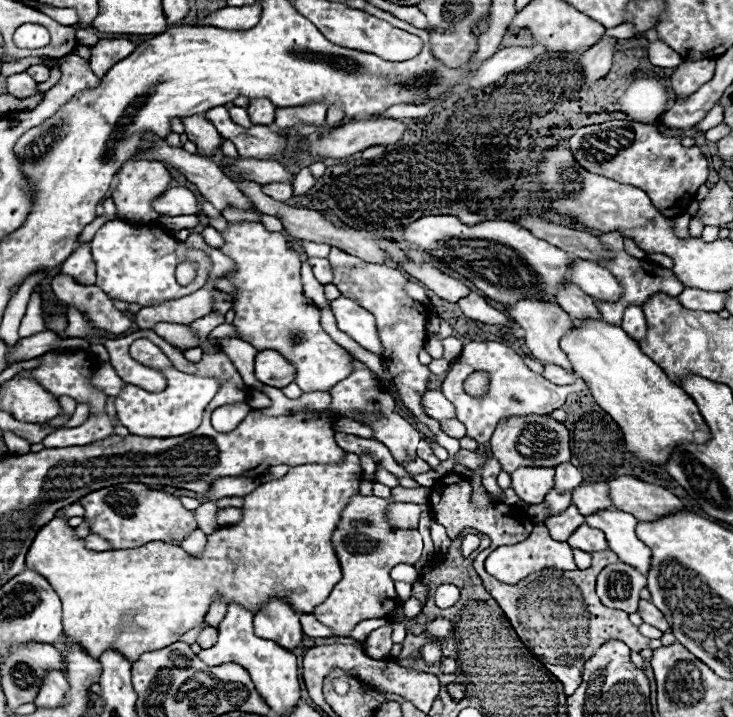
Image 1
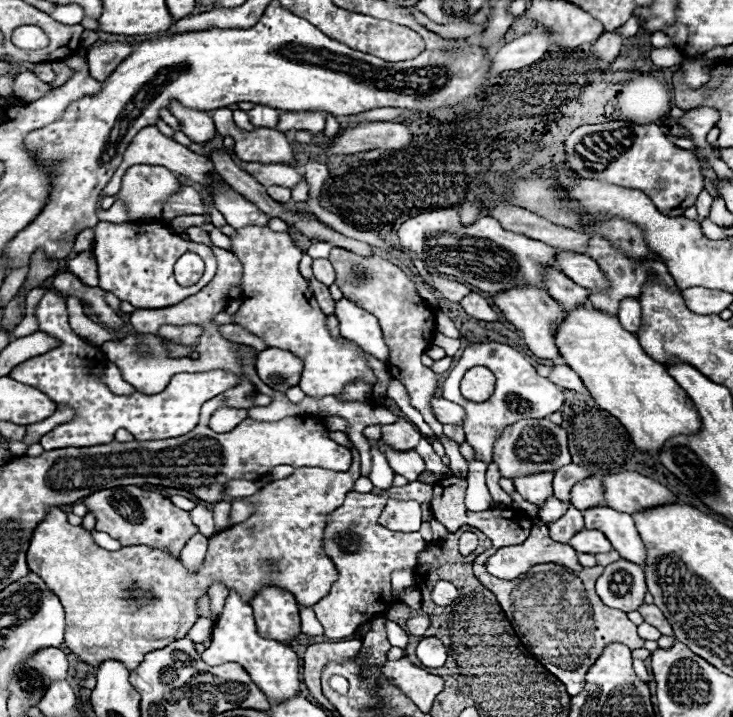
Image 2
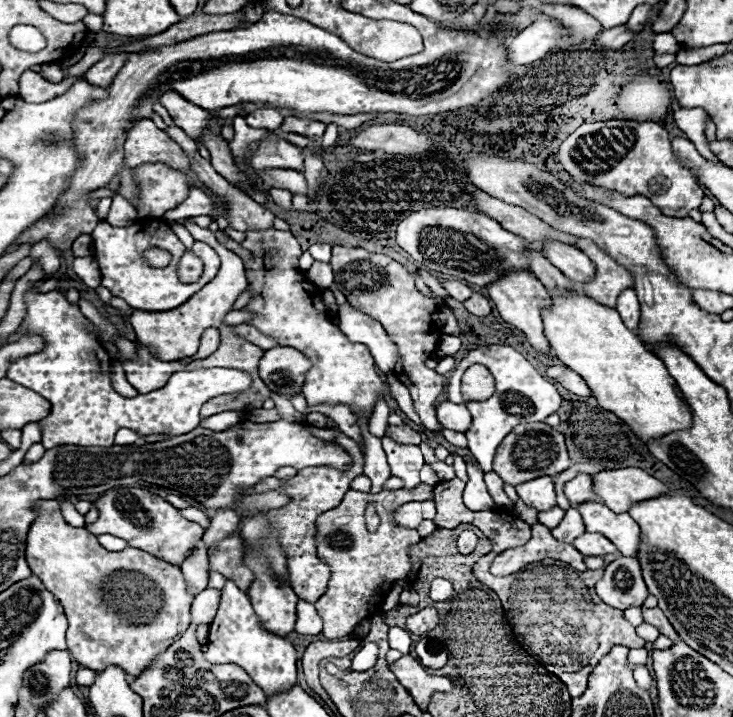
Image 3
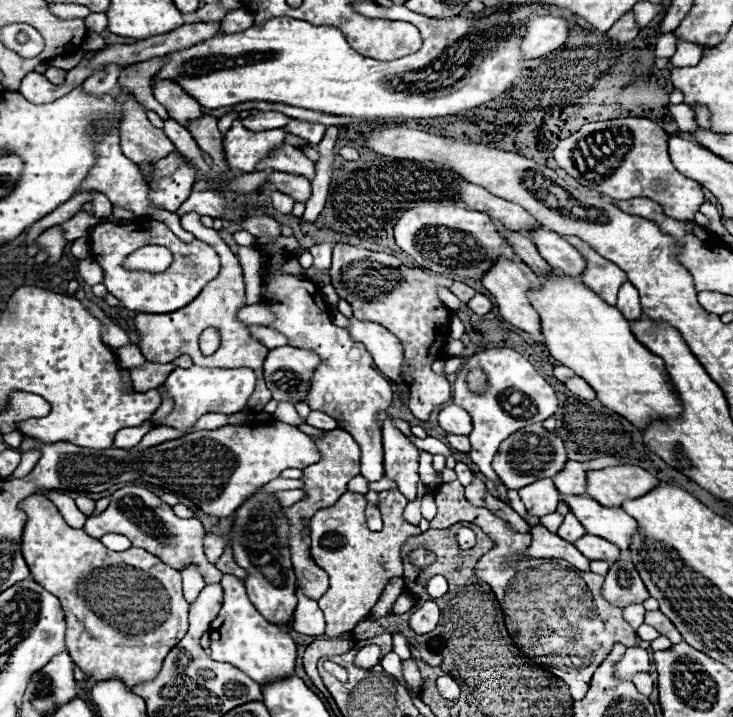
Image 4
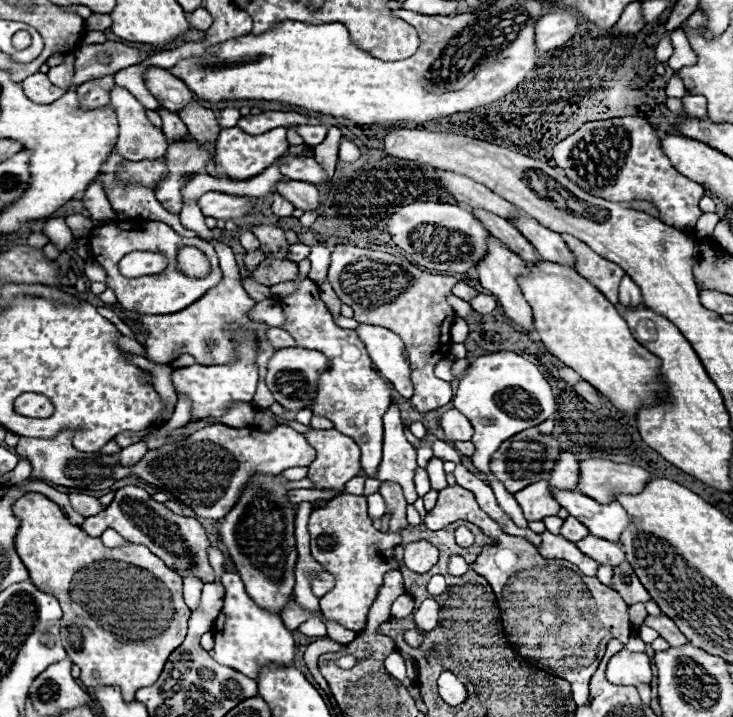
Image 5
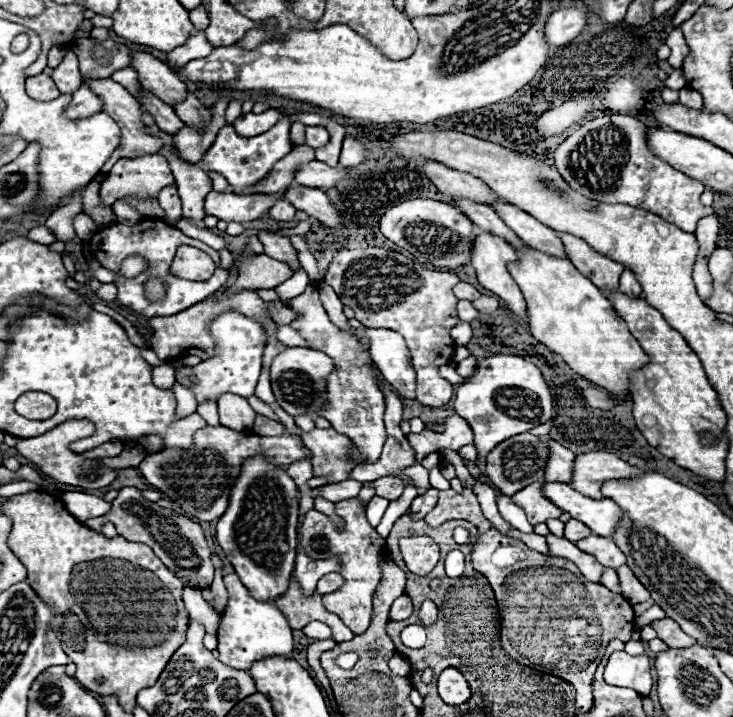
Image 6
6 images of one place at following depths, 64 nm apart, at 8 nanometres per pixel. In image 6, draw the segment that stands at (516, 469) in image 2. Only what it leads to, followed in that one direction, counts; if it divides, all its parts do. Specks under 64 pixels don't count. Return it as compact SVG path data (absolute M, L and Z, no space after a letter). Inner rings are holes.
M524 432L524 434L512 436L510 440L504 440L490 452L490 456L486 456L486 476L498 492L512 496L514 492L522 490L526 484L534 484L544 476L546 458L548 458L546 442L538 436Z

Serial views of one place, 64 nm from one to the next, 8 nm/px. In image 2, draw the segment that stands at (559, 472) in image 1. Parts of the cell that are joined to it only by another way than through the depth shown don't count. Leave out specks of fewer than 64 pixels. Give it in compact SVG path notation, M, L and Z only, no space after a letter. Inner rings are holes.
M568 464L566 468L560 468L556 474L554 474L554 496L558 496L560 500L566 500L566 504L570 502L570 488L582 480L591 475L592 468L587 466L579 466L576 464Z

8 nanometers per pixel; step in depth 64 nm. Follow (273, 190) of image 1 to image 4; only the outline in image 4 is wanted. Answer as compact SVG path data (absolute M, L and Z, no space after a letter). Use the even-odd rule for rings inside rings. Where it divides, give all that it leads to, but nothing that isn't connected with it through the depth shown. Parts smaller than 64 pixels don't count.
M272 192L272 206L282 212L282 214L290 214L292 212L292 206L294 206L294 200L282 192Z

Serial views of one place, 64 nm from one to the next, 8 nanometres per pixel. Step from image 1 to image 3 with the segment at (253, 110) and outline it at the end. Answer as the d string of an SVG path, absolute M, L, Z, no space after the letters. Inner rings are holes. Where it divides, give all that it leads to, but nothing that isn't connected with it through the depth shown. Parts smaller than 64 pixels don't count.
M262 108L262 110L256 110L256 112L246 116L246 122L252 128L266 128L266 130L280 128L282 120L284 120L284 116L278 110L274 110L274 108Z

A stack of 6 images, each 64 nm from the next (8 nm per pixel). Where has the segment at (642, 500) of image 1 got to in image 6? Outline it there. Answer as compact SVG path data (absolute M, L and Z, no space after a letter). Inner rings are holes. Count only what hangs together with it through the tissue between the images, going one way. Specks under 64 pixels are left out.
M586 452L574 458L570 486L588 498L602 498L600 486L604 480L630 478L640 474L636 466L630 466L622 458L610 452Z

